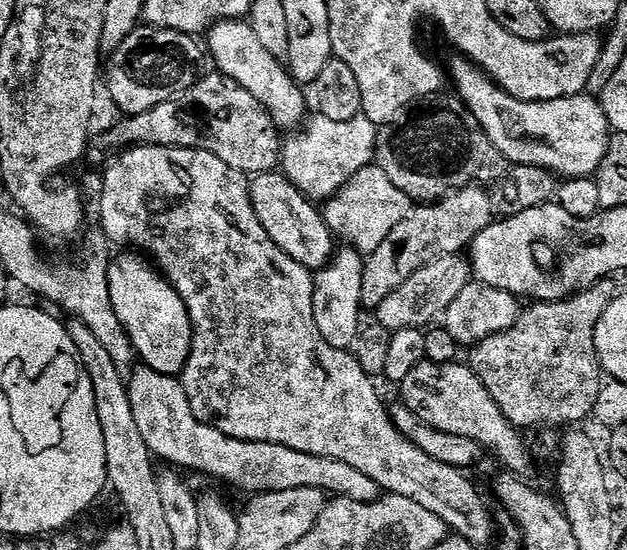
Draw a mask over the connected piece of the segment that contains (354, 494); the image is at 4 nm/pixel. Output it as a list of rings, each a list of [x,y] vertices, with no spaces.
[[[141,364],[128,375],[127,385],[131,410],[135,412],[135,422],[139,424],[139,432],[143,432],[143,440],[147,440],[147,448],[170,467],[210,474],[247,490],[251,496],[287,492],[287,488],[319,488],[326,495],[356,502],[376,502],[382,497],[381,486],[371,480],[371,476],[359,472],[359,468],[351,468],[351,464],[343,464],[343,460],[311,456],[283,444],[235,440],[208,422],[202,422],[193,411],[180,377],[155,372],[148,364]]]

